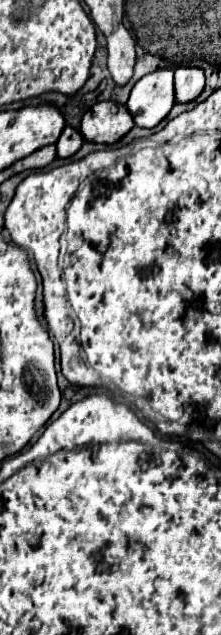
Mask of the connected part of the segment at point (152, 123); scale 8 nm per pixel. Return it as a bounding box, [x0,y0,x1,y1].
[127,70,173,128]

